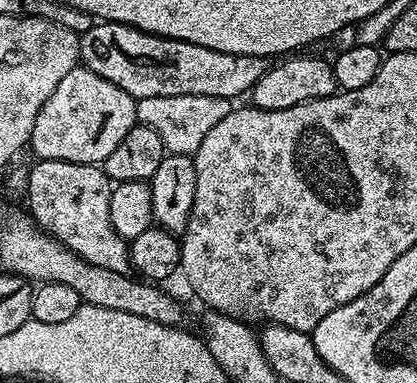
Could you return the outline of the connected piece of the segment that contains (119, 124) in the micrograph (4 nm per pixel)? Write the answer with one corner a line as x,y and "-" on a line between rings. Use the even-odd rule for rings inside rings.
78,66
55,86
51,98
43,102
39,118
31,130
28,147
37,160
62,160
80,164
104,165
107,154
123,142
127,130
137,122
137,101
127,90
119,90
115,82
99,78
90,68

